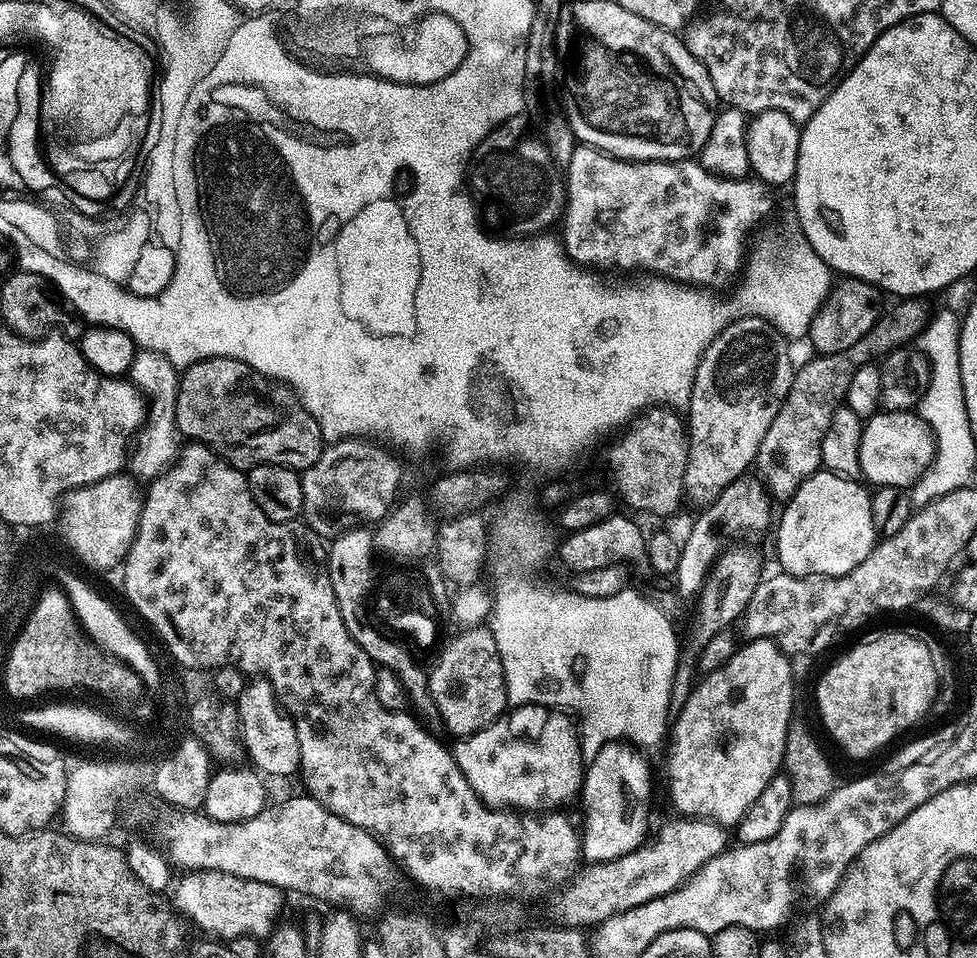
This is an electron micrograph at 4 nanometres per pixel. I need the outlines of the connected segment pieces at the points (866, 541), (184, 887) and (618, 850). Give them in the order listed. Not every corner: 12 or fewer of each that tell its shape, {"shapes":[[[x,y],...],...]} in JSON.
{"shapes":[[[806,478],[775,525],[781,569],[845,576],[878,543],[869,489]],[[192,870],[175,905],[216,938],[276,931],[285,893]],[[617,738],[587,761],[585,861],[649,839],[652,768]]]}

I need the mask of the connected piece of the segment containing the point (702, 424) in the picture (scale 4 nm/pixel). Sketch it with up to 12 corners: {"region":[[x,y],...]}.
{"region":[[741,316],[686,409],[683,495],[713,504],[755,465],[792,385],[789,341]]}

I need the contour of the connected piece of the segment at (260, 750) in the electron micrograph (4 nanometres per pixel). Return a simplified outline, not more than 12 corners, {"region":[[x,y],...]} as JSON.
{"region":[[263,678],[234,703],[251,767],[300,770],[296,721]]}

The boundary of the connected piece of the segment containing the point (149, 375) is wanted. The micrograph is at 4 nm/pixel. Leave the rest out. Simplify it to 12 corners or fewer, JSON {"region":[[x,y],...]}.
{"region":[[137,349],[129,377],[146,395],[144,427],[130,458],[146,480],[180,449],[179,373],[168,358]]}

